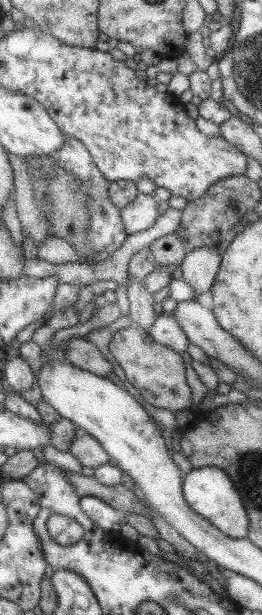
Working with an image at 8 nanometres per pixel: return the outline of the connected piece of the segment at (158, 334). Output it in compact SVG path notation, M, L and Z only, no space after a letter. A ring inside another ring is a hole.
M160 314L144 330L153 342L182 353L186 350L188 338L183 334L182 328L175 322L174 316L170 314Z

